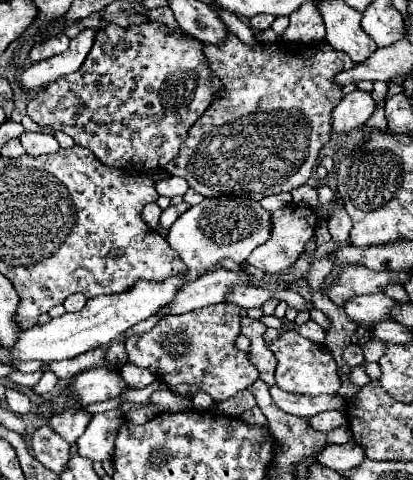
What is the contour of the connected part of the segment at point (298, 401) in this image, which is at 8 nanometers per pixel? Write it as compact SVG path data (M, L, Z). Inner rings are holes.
M274 385L270 389L270 395L274 399L274 403L296 417L314 417L320 411L330 411L330 409L338 409L338 411L346 411L346 403L342 399L338 399L336 395L322 395L322 397L306 397L306 395L294 395L294 393L286 393L282 391L278 385Z

